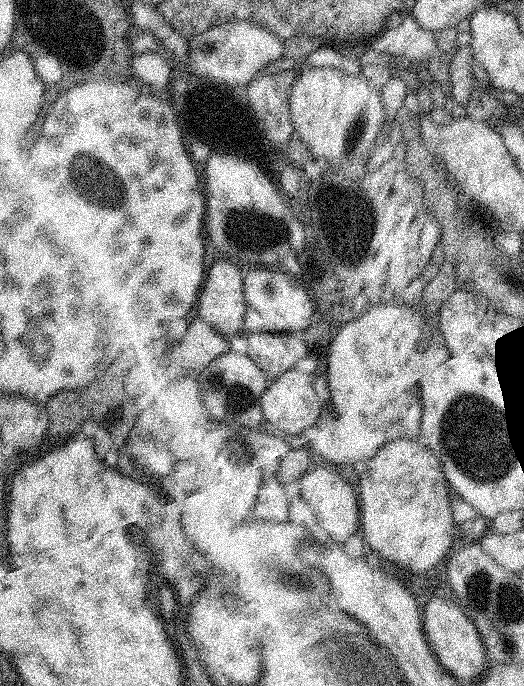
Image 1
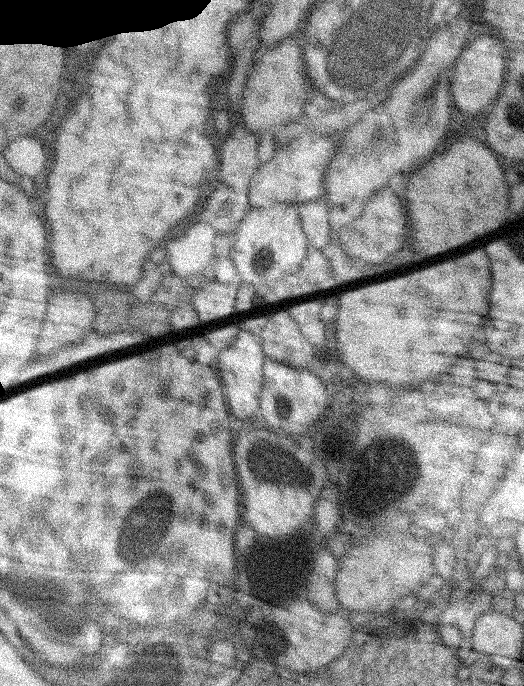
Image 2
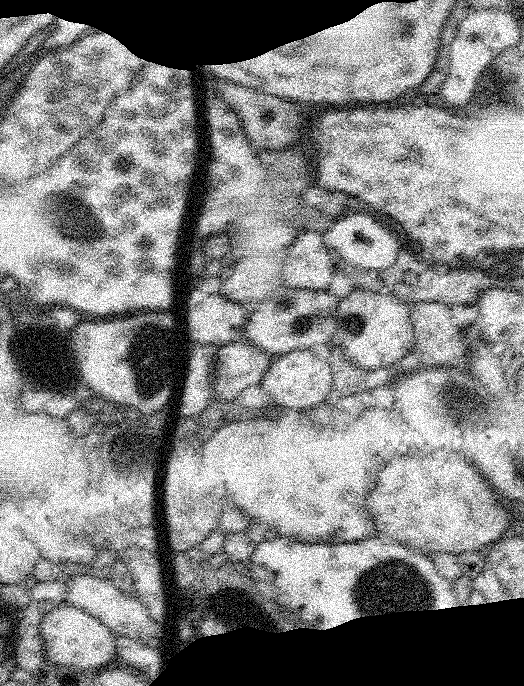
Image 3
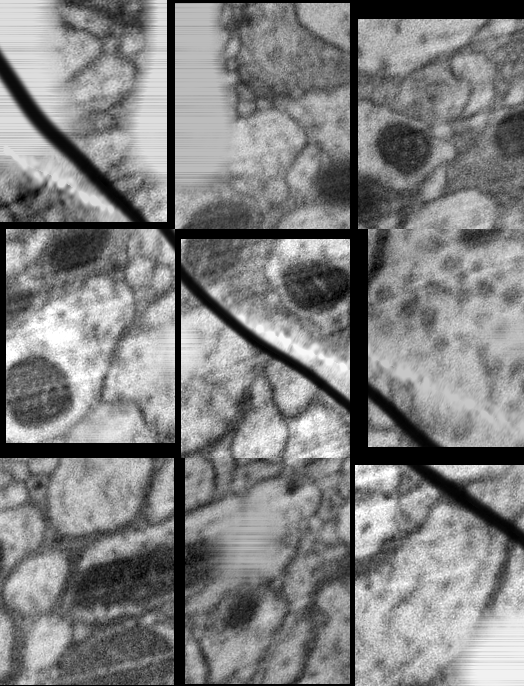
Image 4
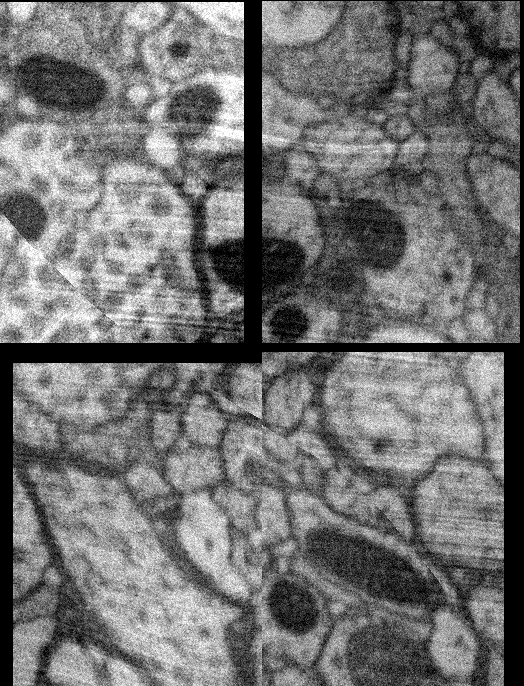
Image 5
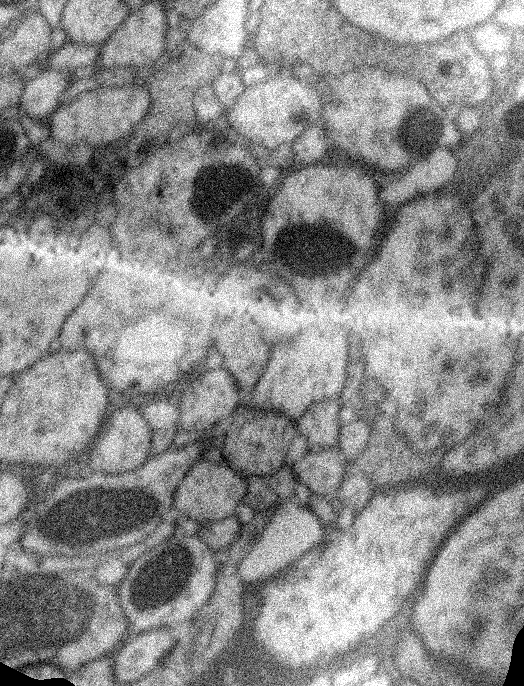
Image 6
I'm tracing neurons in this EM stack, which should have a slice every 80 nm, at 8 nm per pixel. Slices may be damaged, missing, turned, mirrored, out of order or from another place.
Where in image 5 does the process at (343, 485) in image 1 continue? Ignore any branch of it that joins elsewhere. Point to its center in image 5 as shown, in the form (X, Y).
(349, 492)

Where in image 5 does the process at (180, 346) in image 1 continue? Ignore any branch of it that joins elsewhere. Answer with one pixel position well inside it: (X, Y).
(203, 422)

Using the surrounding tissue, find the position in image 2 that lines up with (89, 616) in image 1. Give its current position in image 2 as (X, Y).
(157, 113)

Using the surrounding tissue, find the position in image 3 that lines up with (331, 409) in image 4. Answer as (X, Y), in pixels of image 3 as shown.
(252, 315)

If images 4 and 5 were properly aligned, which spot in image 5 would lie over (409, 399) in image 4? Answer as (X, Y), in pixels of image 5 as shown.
(165, 383)

